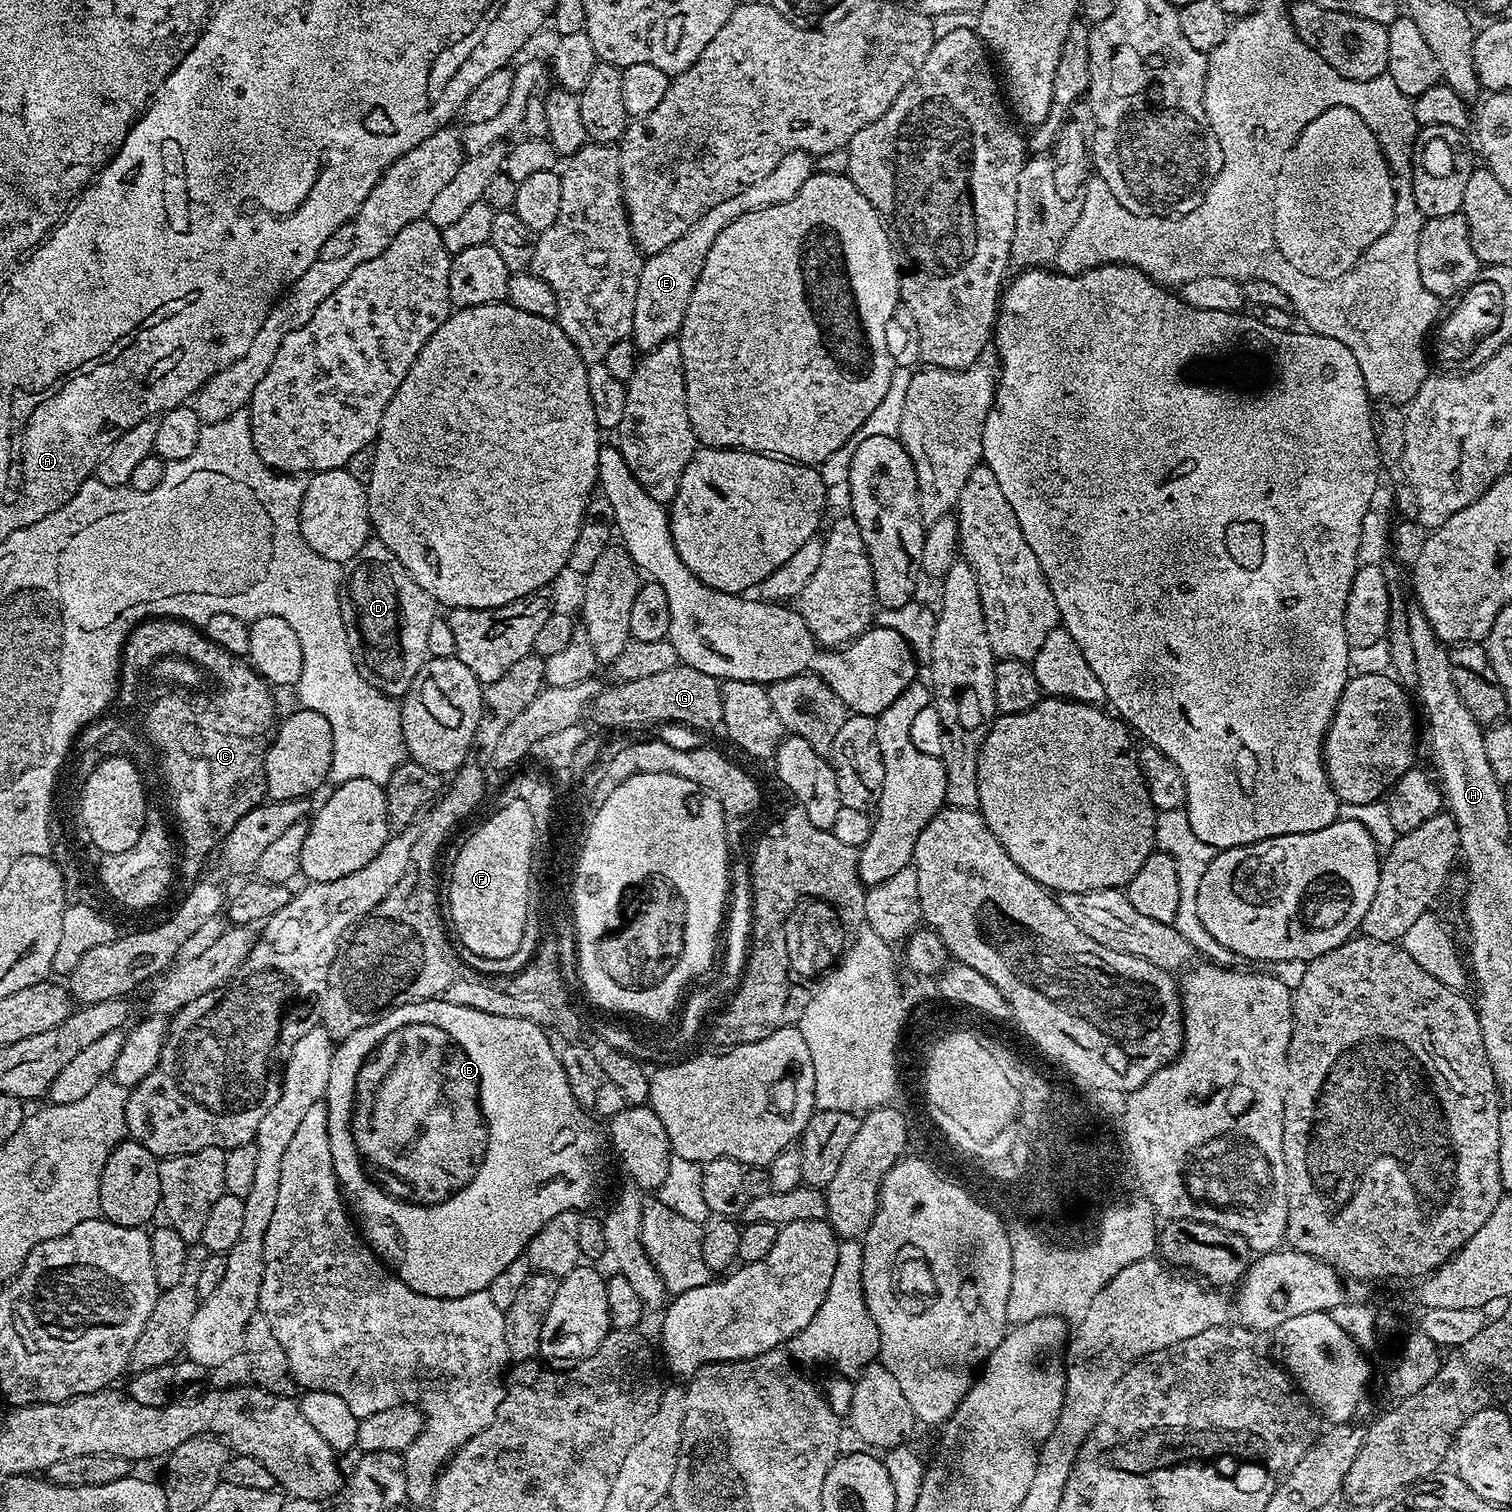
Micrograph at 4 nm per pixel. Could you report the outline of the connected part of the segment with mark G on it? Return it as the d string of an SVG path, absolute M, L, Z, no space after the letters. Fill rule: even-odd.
M677 664L675 668L665 670L659 674L654 674L647 678L634 678L633 680L621 680L613 683L613 688L597 691L595 700L590 705L590 720L596 724L601 724L604 728L640 728L643 724L685 724L688 728L697 728L700 732L712 732L715 728L719 729L724 722L724 709L726 707L724 702L724 693L722 691L721 681L716 680L710 674L702 674L702 670L694 670L689 664Z

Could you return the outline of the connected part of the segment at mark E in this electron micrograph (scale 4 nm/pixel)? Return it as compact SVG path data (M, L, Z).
M794 150L762 178L762 182L754 182L754 186L746 186L734 198L726 198L719 206L714 206L714 210L709 210L707 214L702 214L678 242L670 242L666 250L651 253L644 261L644 269L638 282L638 302L634 306L634 326L632 327L631 339L635 340L641 353L650 352L657 348L662 342L673 339L679 333L686 306L690 302L690 294L694 294L694 286L702 274L702 266L706 266L706 254L710 254L710 246L730 226L730 222L742 218L742 214L753 212L766 206L774 206L782 202L790 202L798 190L802 190L802 185L806 178L810 178L814 171L814 158L808 152Z

